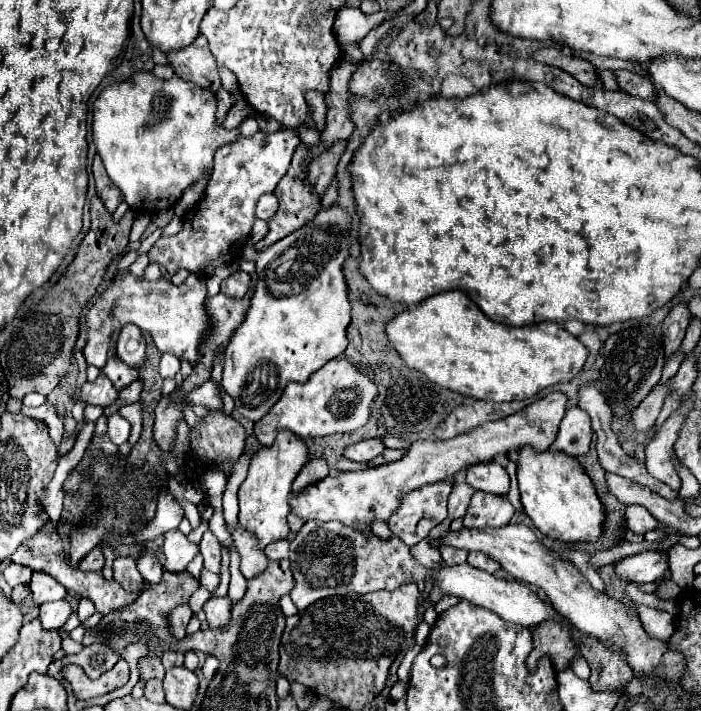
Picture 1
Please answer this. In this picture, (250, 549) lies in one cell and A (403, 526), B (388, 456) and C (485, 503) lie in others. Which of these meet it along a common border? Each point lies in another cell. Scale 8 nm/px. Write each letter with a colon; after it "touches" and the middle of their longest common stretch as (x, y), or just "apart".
A: apart
B: apart
C: apart

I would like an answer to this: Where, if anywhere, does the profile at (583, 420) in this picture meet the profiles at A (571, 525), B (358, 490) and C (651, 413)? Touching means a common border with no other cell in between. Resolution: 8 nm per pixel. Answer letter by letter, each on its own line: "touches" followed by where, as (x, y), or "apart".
A: touches (564, 452)
B: touches (559, 425)
C: apart

